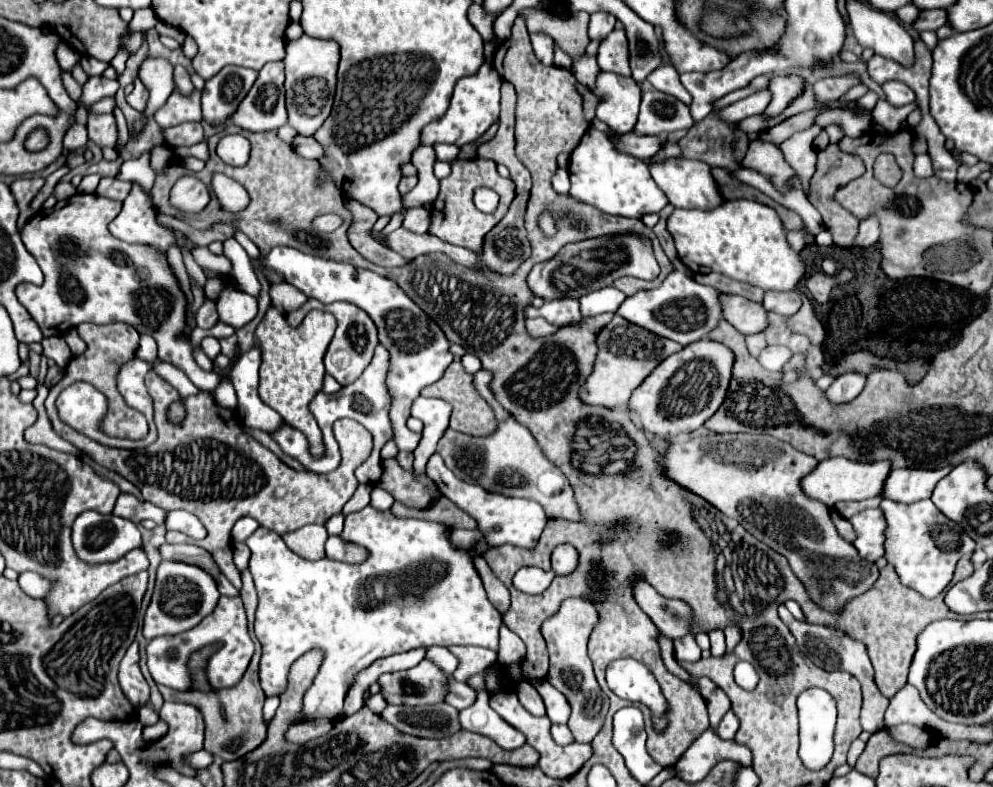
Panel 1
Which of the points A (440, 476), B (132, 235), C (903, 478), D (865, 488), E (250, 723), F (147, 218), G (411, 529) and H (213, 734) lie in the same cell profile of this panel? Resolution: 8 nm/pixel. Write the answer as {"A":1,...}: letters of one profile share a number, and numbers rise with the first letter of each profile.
{"A":1,"B":2,"C":3,"D":4,"E":5,"F":2,"G":6,"H":5}

